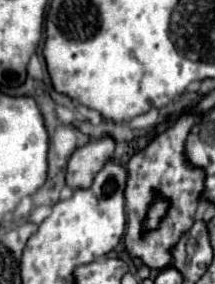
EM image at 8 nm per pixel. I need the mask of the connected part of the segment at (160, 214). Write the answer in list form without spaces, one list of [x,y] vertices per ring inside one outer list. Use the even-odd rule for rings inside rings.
[[[154,200],[154,204],[152,204],[150,210],[148,210],[144,228],[156,228],[156,226],[160,224],[160,220],[164,218],[166,210],[168,210],[168,202],[166,202],[166,200]]]

